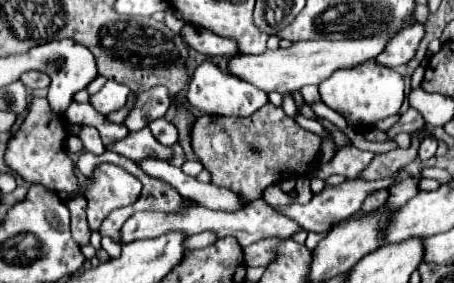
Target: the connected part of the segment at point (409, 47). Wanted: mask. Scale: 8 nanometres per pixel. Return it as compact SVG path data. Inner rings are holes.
M421 21L413 23L411 27L407 25L405 29L401 29L401 33L397 33L389 45L385 47L383 53L377 55L377 61L383 63L385 67L397 67L397 65L405 65L417 51L421 39L425 35L425 25Z

